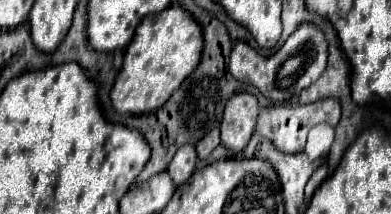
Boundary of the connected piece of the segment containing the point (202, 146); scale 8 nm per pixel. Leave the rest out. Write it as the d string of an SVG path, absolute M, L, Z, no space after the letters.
M213 128L211 132L207 132L199 142L197 142L197 156L201 160L205 160L219 144L219 128Z

